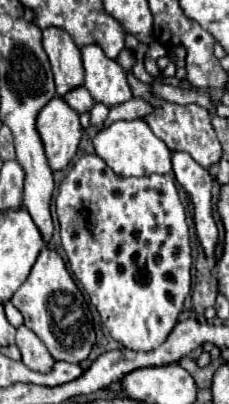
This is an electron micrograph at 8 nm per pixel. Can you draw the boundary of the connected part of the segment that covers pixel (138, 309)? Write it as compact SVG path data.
M83 155L67 173L67 177L63 179L63 183L59 185L59 195L57 195L57 217L59 217L59 225L61 225L61 245L67 253L71 271L75 273L75 277L83 283L91 303L97 307L103 325L109 329L111 337L115 341L119 341L125 349L133 349L133 351L153 351L153 347L159 347L167 335L171 333L171 329L177 323L177 317L181 313L183 301L185 297L191 293L191 247L189 247L189 227L187 227L187 219L185 219L185 209L183 203L179 199L179 191L175 185L175 179L171 175L145 175L145 177L127 177L121 179L117 177L101 157L97 155Z

